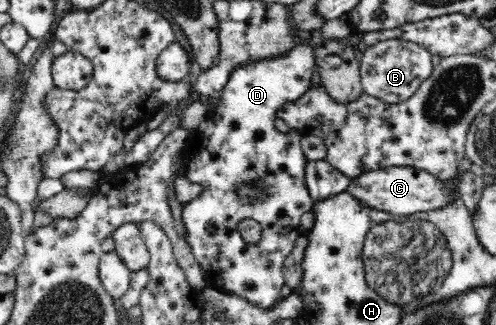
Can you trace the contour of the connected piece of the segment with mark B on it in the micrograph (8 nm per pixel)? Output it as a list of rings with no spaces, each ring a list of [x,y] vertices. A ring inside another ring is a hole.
[[[385,40],[371,47],[363,47],[360,53],[360,80],[363,93],[388,104],[400,104],[409,100],[432,74],[432,53],[422,45],[405,40]]]

